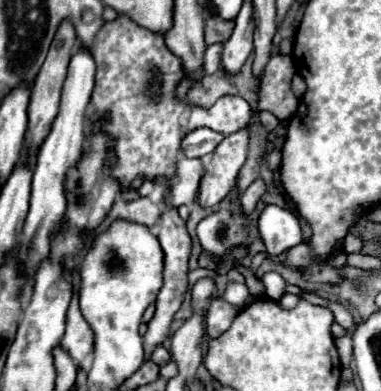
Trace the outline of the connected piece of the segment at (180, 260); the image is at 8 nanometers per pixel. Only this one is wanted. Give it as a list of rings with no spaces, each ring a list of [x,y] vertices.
[[[167,206],[165,212],[161,214],[159,218],[159,234],[157,234],[157,240],[161,244],[161,250],[163,250],[163,286],[157,294],[157,310],[155,310],[155,316],[151,318],[151,322],[147,324],[147,334],[143,336],[143,348],[145,348],[145,362],[151,360],[151,354],[157,346],[161,346],[167,338],[169,338],[169,328],[171,328],[171,322],[173,322],[173,316],[175,312],[179,310],[183,298],[185,298],[185,292],[187,292],[187,262],[189,262],[189,254],[191,254],[191,238],[187,234],[187,228],[185,228],[185,220],[181,220],[181,216],[177,214],[177,208],[173,206]]]

